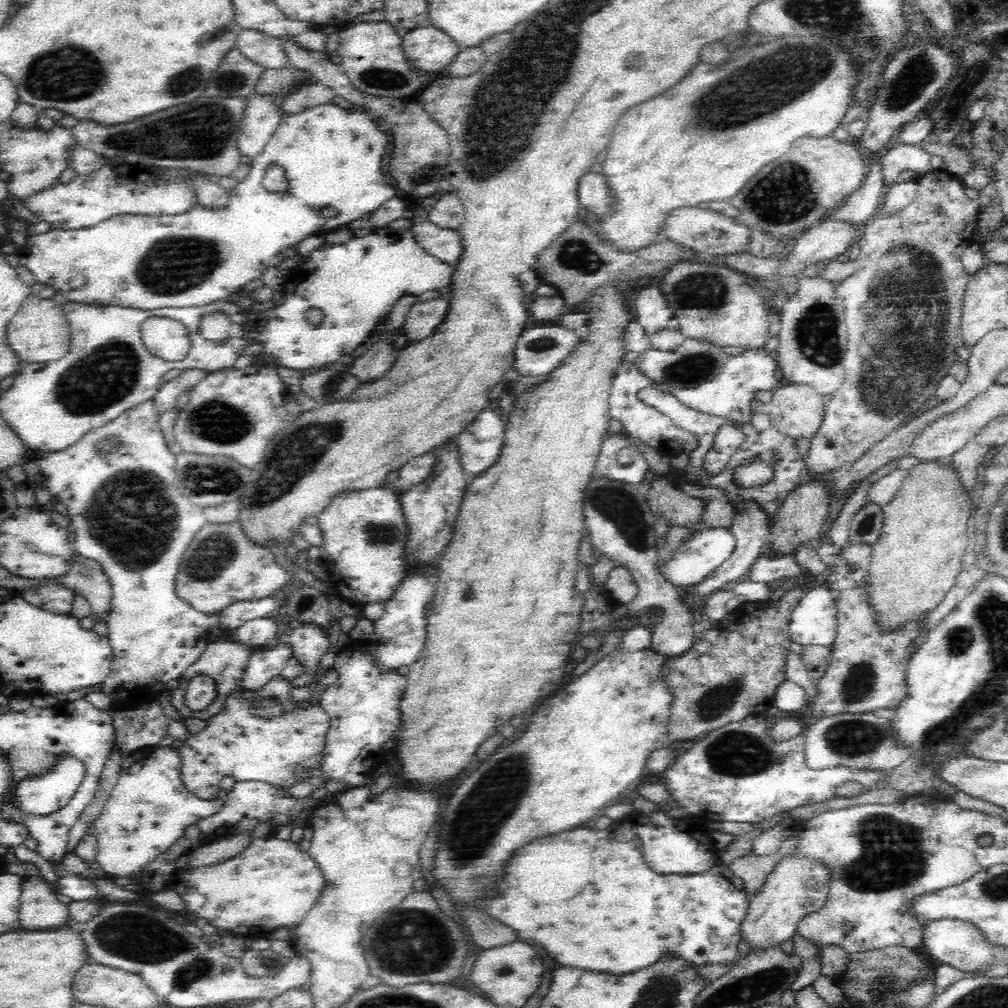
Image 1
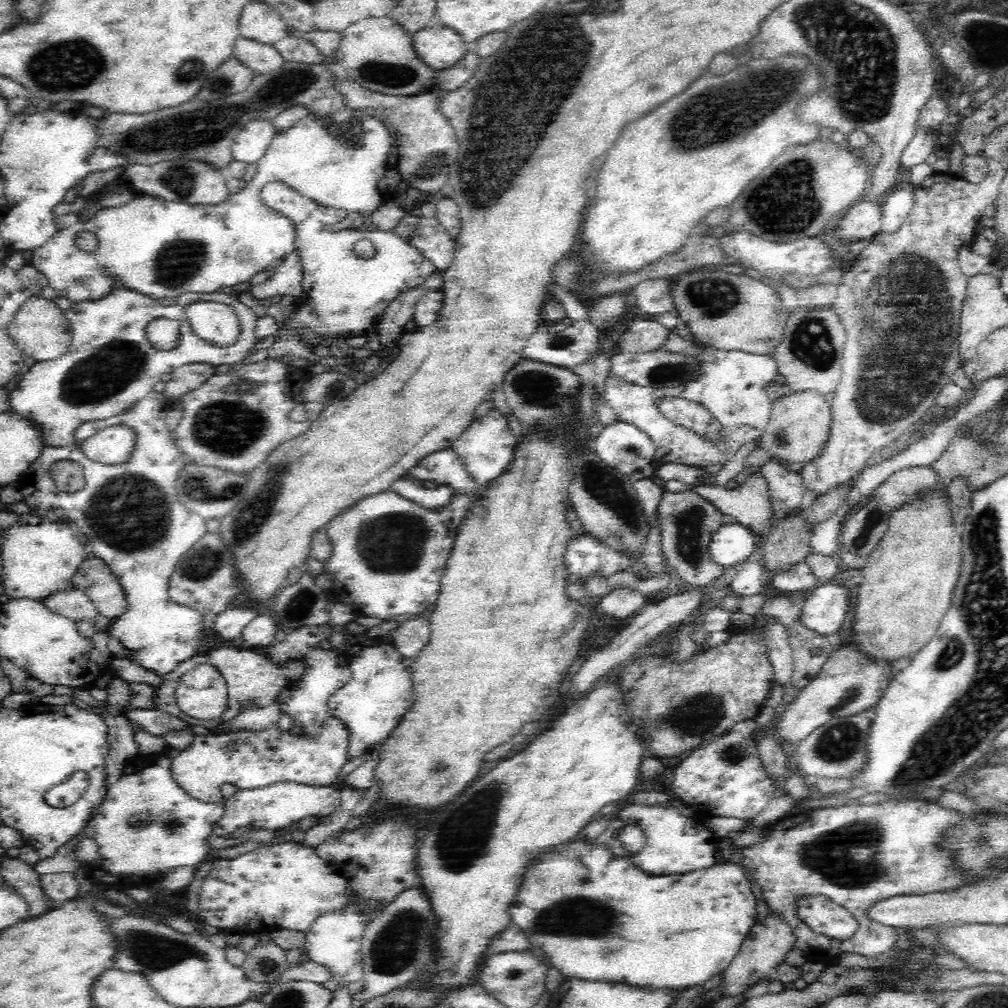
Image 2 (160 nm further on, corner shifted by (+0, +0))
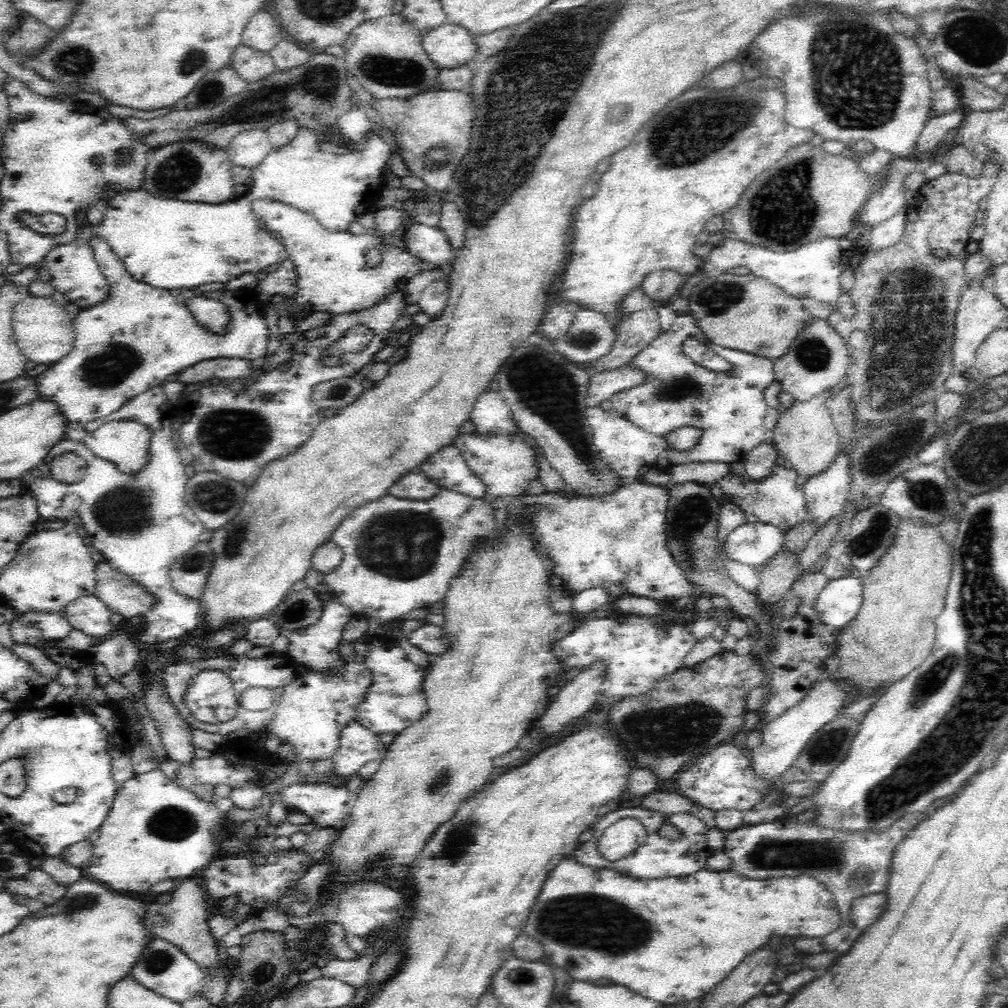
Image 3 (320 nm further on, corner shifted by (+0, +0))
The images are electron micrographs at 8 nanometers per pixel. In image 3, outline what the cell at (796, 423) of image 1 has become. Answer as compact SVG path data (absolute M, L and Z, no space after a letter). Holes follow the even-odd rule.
M824 391L805 401L795 400L790 408L781 409L777 423L768 436L778 454L784 456L787 465L806 478L824 470L835 459L840 448L839 429L828 407L831 395Z

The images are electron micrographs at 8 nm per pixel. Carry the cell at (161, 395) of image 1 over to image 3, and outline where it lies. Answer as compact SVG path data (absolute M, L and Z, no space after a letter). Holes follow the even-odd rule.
M212 358L187 366L179 372L178 382L184 385L200 384L212 378L242 379L251 376L254 371L250 360L241 358Z

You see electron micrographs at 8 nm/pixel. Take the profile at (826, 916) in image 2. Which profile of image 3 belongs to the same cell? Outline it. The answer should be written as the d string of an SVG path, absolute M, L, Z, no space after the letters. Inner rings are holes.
M574 854L565 856L548 873L545 881L541 884L540 892L537 893L536 900L530 909L528 918L525 920L524 931L528 936L535 938L543 946L543 954L547 954L546 960L552 964L560 966L566 970L568 976L574 980L582 982L596 982L596 980L610 980L612 984L624 984L634 992L640 992L642 996L649 999L664 1002L664 1004L674 1004L674 1002L690 1002L694 998L704 996L718 984L728 972L752 950L762 946L774 932L776 934L788 934L788 936L811 936L821 938L834 932L836 928L842 926L842 917L838 911L837 901L826 887L818 884L815 878L810 875L798 876L796 878L780 878L780 880L754 880L740 876L740 873L732 868L725 871L702 870L692 874L692 876L670 876L670 878L634 878L634 876L620 876L622 872L613 868L600 868L592 865L582 864Z

